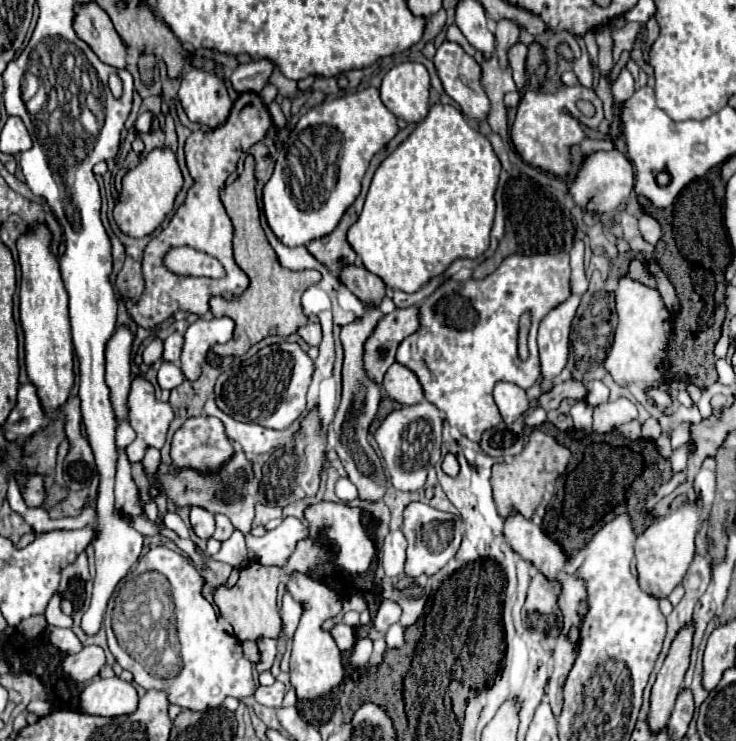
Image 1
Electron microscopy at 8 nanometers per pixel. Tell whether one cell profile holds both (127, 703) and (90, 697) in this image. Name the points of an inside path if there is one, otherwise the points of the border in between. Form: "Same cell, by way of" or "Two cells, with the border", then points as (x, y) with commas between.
Same cell, by way of (109, 704)

